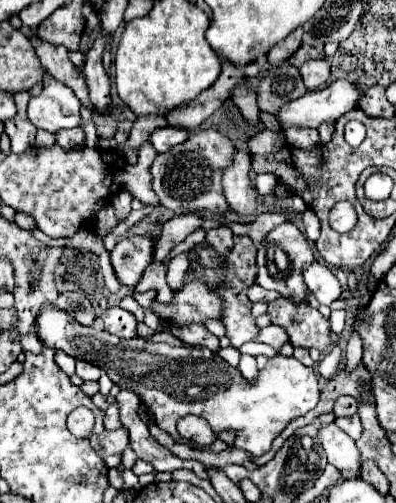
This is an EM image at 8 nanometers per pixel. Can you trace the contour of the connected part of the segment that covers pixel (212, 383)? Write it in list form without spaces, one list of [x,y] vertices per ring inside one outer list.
[[[51,303],[43,307],[37,317],[37,335],[47,347],[61,349],[75,359],[99,365],[115,385],[139,395],[141,403],[153,411],[159,429],[169,433],[177,443],[189,447],[197,445],[183,439],[175,427],[177,419],[183,415],[203,417],[215,433],[233,429],[235,447],[259,457],[269,451],[273,439],[293,419],[305,415],[319,403],[319,383],[313,367],[305,367],[295,357],[285,357],[281,353],[271,357],[259,371],[259,377],[249,383],[217,353],[205,347],[185,345],[167,331],[159,331],[149,339],[117,339],[107,331],[83,327],[73,317],[67,319],[67,313]]]

